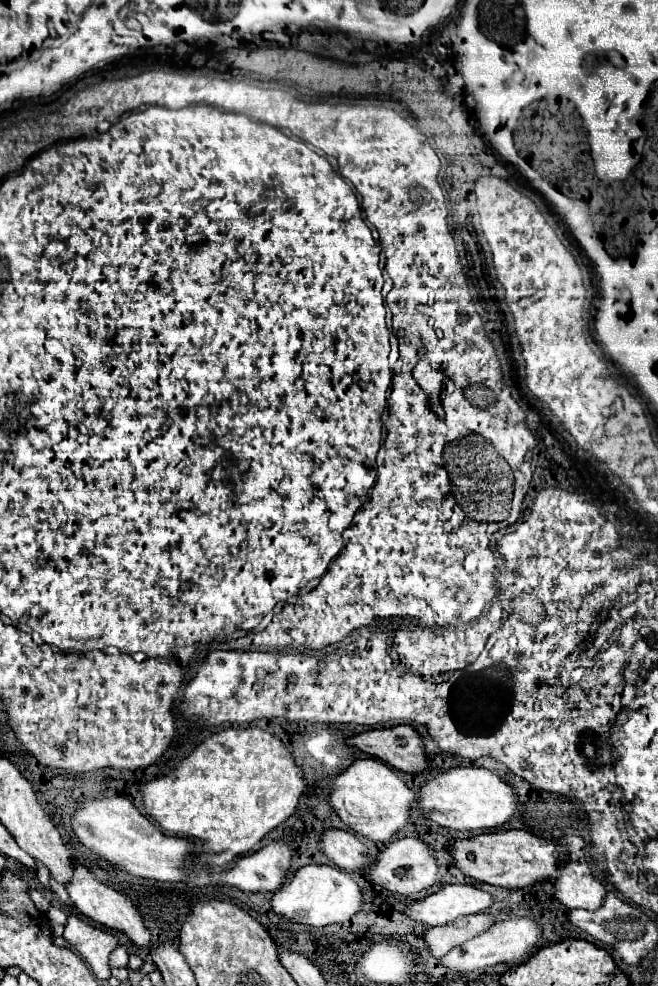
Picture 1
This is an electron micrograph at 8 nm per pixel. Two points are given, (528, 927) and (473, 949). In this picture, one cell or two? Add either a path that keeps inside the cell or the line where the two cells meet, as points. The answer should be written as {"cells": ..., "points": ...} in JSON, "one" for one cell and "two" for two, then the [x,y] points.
{"cells":"one","points":[[501,938]]}

